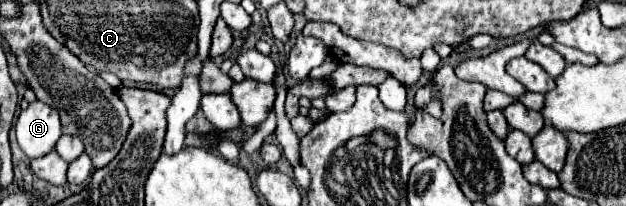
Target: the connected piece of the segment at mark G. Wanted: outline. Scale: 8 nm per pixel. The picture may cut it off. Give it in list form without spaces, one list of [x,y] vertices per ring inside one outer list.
[[[30,103],[18,117],[16,137],[20,149],[30,157],[44,157],[54,151],[62,135],[58,111],[46,103]]]

